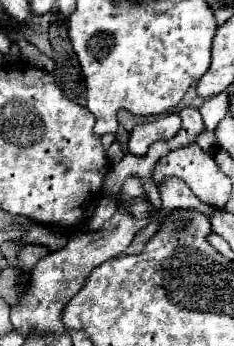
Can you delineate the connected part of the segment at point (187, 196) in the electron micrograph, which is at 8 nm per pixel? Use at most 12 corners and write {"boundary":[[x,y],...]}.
{"boundary":[[168,178],[160,186],[162,208],[194,208],[212,216],[186,182]]}

